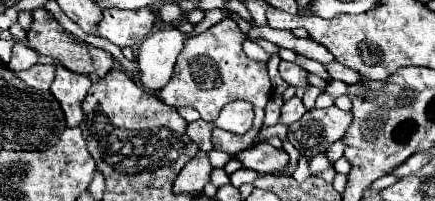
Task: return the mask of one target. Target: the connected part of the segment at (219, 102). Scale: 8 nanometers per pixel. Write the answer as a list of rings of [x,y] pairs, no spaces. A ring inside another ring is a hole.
[[[225,18],[219,24],[211,26],[207,32],[189,38],[185,42],[179,58],[177,58],[175,72],[173,72],[173,78],[169,80],[169,86],[165,86],[163,92],[161,90],[157,92],[157,98],[161,102],[165,102],[167,106],[173,106],[173,108],[191,106],[207,122],[217,120],[221,108],[225,104],[233,102],[233,100],[251,102],[253,112],[255,112],[251,130],[237,136],[237,134],[231,134],[227,130],[213,128],[213,146],[215,146],[215,150],[227,152],[231,156],[235,156],[241,150],[247,150],[253,144],[253,138],[259,134],[259,128],[263,124],[265,104],[269,102],[269,96],[271,96],[271,82],[269,82],[269,76],[267,76],[267,62],[251,60],[241,48],[243,40],[245,40],[245,34],[239,30],[237,22],[231,20],[231,18]]]

